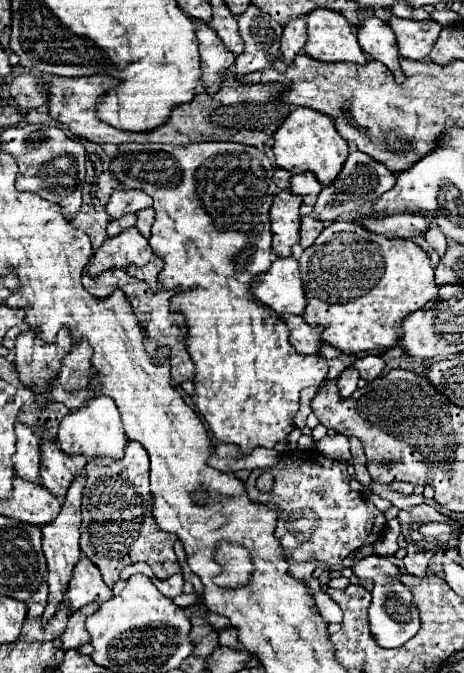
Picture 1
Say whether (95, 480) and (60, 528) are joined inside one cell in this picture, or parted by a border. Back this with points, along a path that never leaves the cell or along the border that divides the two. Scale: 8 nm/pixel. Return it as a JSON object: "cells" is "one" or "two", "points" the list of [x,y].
{"cells":"two","points":[[81,555],[81,501],[83,498],[83,489],[86,481],[86,477],[84,474]]}

